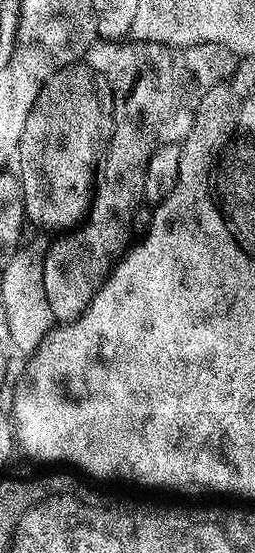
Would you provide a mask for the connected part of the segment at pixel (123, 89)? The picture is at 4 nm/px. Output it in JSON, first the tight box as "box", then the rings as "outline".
{"box":[42,39,236,322],"outline":[[[99,39],[89,48],[85,54],[84,60],[85,63],[89,64],[91,68],[96,69],[96,71],[110,83],[110,90],[114,93],[114,110],[112,113],[112,124],[114,120],[114,129],[110,132],[110,149],[106,152],[106,161],[104,161],[103,164],[101,161],[100,171],[96,176],[97,199],[90,205],[88,219],[81,226],[75,227],[69,235],[59,235],[62,237],[60,237],[55,244],[53,241],[53,243],[45,249],[46,257],[42,263],[44,266],[44,294],[48,294],[48,306],[52,306],[52,314],[54,315],[55,321],[58,322],[69,322],[76,318],[80,318],[80,314],[84,314],[84,310],[92,302],[92,298],[98,293],[98,287],[106,281],[107,276],[110,274],[110,269],[114,267],[116,261],[123,255],[124,247],[122,248],[122,243],[126,240],[126,232],[118,224],[114,224],[110,228],[110,212],[122,224],[130,224],[133,222],[134,211],[137,210],[138,204],[141,205],[143,203],[142,191],[144,190],[144,170],[148,170],[148,162],[152,162],[152,154],[156,154],[156,150],[160,150],[160,146],[164,146],[165,144],[176,144],[186,139],[188,130],[192,130],[194,111],[200,106],[204,94],[208,94],[208,90],[212,90],[212,86],[216,86],[221,80],[228,79],[229,76],[234,73],[234,65],[236,63],[234,53],[229,52],[228,49],[219,44],[197,44],[196,46],[188,46],[187,48],[173,48],[167,44],[147,44],[145,40],[115,42],[113,40],[104,39]]]}

